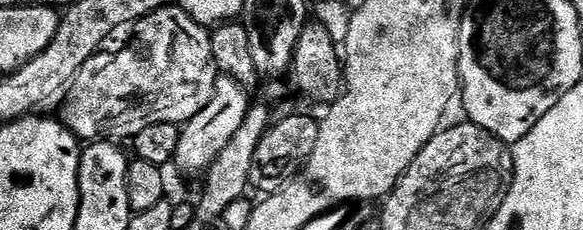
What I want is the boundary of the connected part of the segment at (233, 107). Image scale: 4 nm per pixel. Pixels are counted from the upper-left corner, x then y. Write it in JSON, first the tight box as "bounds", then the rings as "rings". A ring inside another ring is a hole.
{"bounds":[174,74,253,175],"rings":[[[220,74],[215,82],[215,95],[209,105],[205,105],[201,114],[196,119],[189,120],[182,128],[174,158],[181,170],[188,171],[191,175],[198,171],[206,173],[211,170],[219,154],[233,141],[233,137],[237,137],[237,131],[241,129],[249,109],[253,106],[253,99],[247,95],[250,95],[248,88],[243,87],[233,77]]]}

